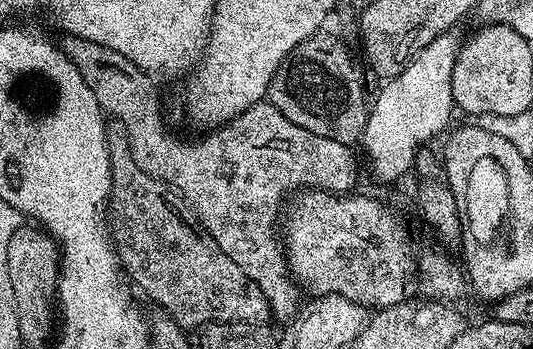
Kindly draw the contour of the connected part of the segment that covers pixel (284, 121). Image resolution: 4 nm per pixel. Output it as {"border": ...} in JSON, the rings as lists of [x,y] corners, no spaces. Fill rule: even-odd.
{"border":[[[66,36],[66,39],[61,39],[60,45],[68,60],[76,64],[76,72],[84,76],[84,84],[92,88],[92,96],[96,96],[96,104],[100,104],[103,115],[107,119],[120,120],[120,124],[126,126],[132,160],[140,172],[148,172],[148,176],[170,187],[183,203],[186,201],[198,213],[197,225],[210,234],[212,240],[220,244],[220,252],[224,252],[224,256],[228,256],[232,264],[244,272],[244,276],[253,280],[260,292],[264,292],[275,319],[293,319],[300,310],[300,287],[290,277],[284,242],[280,237],[280,211],[287,201],[286,193],[289,190],[298,192],[303,188],[328,190],[332,194],[341,195],[353,191],[353,186],[358,182],[358,162],[353,154],[355,151],[336,140],[328,140],[328,136],[316,136],[316,132],[308,132],[308,128],[292,124],[292,120],[288,120],[288,116],[284,116],[284,112],[277,110],[268,100],[257,102],[229,122],[203,133],[206,134],[203,138],[194,138],[191,142],[186,138],[177,138],[166,127],[158,86],[150,79],[153,77],[147,71],[132,64],[132,60],[120,56],[120,52],[112,52],[112,48],[104,48],[104,44],[96,44],[92,40]]]}

